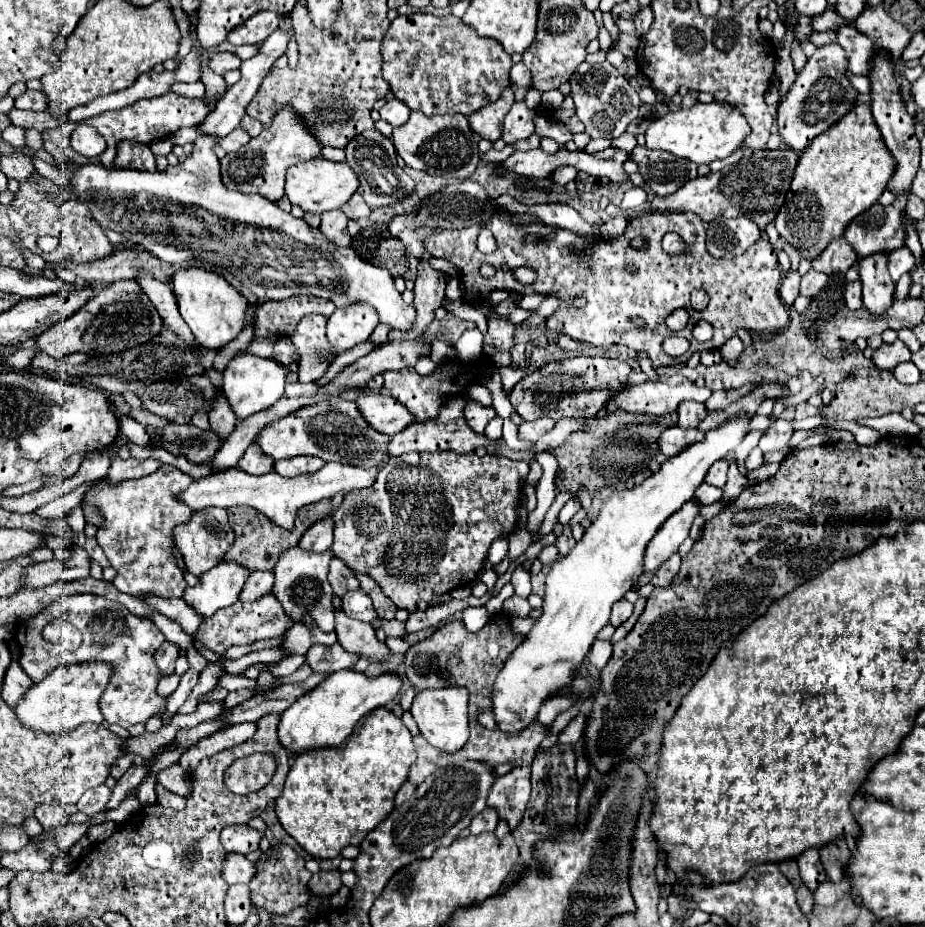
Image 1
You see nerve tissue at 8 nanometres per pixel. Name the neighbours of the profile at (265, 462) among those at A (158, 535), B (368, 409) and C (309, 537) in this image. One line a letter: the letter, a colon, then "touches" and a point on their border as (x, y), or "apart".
A: apart
B: apart
C: apart

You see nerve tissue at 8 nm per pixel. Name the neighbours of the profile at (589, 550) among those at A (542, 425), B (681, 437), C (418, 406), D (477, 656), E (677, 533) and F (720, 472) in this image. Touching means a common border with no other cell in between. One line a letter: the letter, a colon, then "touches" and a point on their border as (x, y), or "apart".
A: apart
B: touches (688, 444)
C: apart
D: touches (502, 668)
E: touches (659, 528)
F: touches (713, 464)

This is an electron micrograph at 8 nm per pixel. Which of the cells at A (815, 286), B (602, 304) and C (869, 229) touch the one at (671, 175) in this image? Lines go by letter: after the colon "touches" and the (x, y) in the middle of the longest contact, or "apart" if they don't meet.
A: apart
B: apart
C: apart

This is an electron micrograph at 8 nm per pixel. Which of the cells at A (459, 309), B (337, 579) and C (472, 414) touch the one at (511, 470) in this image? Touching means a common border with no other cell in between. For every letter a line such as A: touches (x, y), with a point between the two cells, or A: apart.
A: apart
B: touches (345, 564)
C: apart

